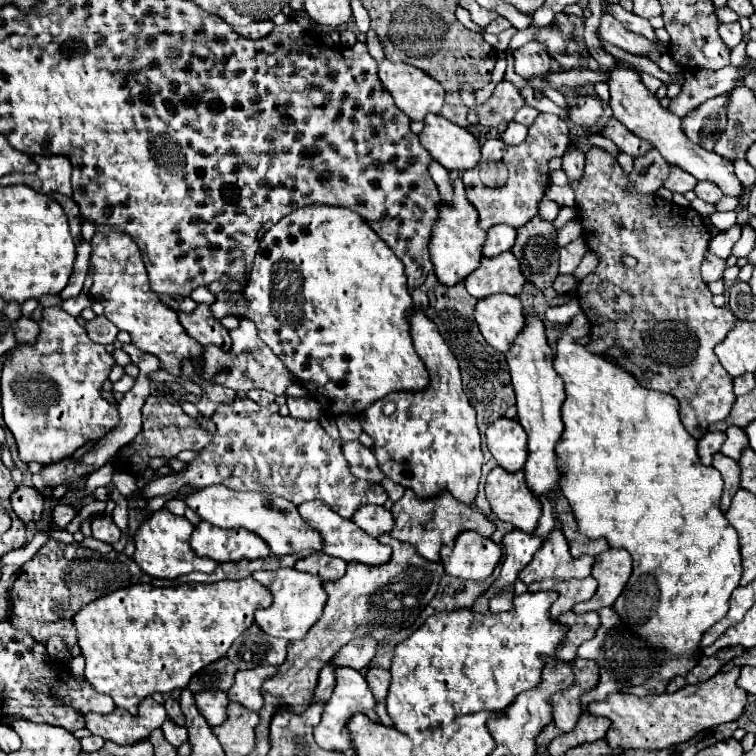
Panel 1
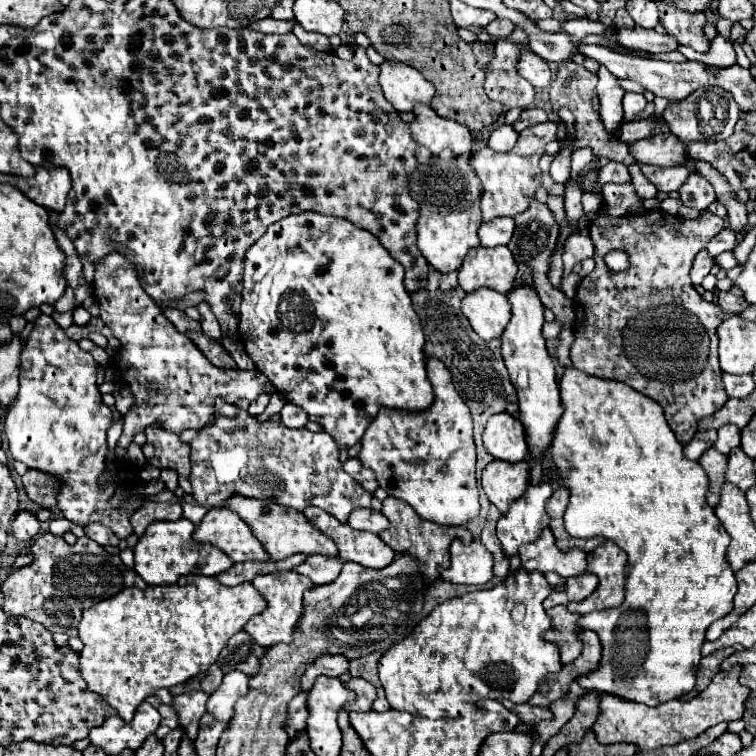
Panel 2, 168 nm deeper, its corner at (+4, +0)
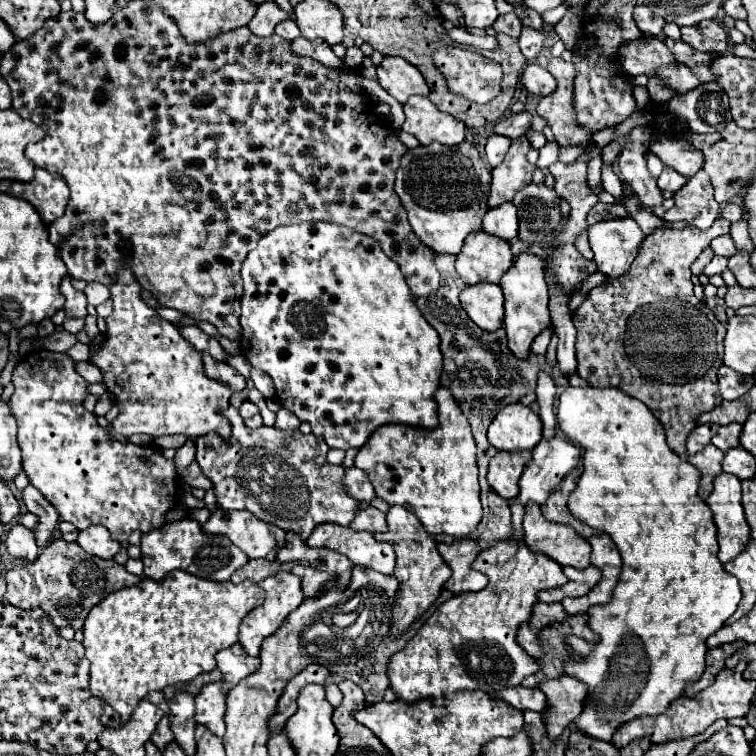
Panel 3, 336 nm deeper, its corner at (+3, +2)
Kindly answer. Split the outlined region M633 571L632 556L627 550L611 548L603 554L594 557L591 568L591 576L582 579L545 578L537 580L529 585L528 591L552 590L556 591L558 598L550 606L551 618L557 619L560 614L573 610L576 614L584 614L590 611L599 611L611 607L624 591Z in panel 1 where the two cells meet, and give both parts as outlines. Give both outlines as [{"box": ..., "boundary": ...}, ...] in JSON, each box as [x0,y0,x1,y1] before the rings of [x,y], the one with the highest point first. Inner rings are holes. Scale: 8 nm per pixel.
[{"box":[573,547,632,614],"boundary":[[[610,547],[603,554],[595,556],[591,575],[598,581],[596,594],[590,600],[576,603],[573,612],[584,614],[614,605],[628,585],[632,571],[632,556],[627,550]]]},{"box":[528,575,598,619],"boundary":[[[591,575],[582,579],[545,578],[537,580],[529,585],[528,591],[556,591],[558,598],[550,606],[549,612],[551,618],[557,619],[560,614],[572,610],[576,603],[590,600],[592,596],[595,596],[597,588],[598,581]]]}]

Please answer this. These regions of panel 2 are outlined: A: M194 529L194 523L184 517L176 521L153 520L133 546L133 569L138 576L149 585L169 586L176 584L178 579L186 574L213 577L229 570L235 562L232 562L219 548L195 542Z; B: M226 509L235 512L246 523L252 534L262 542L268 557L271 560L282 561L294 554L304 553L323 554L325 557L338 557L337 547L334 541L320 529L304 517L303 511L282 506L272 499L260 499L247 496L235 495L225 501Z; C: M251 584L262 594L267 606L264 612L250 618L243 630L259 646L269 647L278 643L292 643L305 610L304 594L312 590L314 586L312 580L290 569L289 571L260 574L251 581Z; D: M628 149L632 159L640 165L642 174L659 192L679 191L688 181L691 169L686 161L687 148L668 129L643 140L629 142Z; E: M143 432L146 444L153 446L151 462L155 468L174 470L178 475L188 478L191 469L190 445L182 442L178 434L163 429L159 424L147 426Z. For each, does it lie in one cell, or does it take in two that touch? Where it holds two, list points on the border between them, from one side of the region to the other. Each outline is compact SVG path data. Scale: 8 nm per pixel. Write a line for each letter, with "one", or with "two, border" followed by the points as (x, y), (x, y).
A: one
B: one
C: one
D: two, border (640, 165), (642, 163), (686, 165)
E: one

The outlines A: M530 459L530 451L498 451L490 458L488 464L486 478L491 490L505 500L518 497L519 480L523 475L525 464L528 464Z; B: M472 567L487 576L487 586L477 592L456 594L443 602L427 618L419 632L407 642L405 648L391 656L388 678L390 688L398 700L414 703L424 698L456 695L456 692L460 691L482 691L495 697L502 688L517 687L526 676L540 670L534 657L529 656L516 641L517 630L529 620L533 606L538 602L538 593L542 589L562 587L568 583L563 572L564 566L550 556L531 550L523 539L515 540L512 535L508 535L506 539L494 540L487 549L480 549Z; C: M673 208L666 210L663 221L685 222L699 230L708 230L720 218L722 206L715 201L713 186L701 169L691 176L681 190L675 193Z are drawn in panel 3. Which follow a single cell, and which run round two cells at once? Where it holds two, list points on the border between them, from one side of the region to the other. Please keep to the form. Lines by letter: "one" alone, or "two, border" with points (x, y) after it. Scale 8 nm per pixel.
A: one
B: one
C: one

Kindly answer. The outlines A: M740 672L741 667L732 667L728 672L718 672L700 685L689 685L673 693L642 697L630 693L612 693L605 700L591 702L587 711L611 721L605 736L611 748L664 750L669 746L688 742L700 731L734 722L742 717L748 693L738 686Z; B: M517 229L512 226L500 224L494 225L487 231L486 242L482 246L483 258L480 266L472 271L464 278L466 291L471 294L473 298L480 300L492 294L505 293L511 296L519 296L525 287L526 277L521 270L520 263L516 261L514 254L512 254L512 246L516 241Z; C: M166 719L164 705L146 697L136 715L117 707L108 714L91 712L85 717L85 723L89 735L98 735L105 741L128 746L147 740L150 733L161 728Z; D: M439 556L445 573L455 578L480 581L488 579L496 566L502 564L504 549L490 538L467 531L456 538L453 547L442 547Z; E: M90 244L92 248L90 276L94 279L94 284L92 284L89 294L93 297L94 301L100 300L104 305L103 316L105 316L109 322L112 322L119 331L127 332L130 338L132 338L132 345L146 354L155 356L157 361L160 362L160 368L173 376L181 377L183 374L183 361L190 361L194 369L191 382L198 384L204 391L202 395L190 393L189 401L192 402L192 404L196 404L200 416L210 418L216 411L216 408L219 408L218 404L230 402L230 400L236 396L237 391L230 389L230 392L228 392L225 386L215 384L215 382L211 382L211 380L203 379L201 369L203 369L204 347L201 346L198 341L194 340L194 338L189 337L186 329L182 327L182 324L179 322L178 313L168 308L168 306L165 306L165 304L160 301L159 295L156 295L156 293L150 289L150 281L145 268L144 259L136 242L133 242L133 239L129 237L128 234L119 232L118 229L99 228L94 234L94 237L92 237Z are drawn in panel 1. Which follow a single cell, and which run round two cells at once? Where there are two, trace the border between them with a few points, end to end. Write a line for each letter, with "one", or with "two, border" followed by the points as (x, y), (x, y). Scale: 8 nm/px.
A: one
B: two, border (510, 251), (504, 251), (491, 257), (483, 257)
C: one
D: one
E: one

